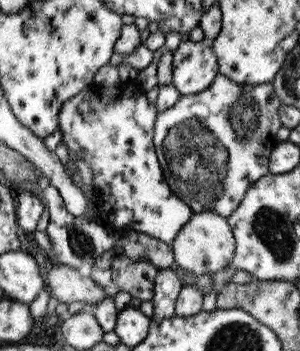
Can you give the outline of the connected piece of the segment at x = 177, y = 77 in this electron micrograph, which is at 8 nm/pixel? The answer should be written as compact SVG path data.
M207 41L179 42L172 53L172 81L170 85L180 94L195 95L211 85L218 75L213 50Z

